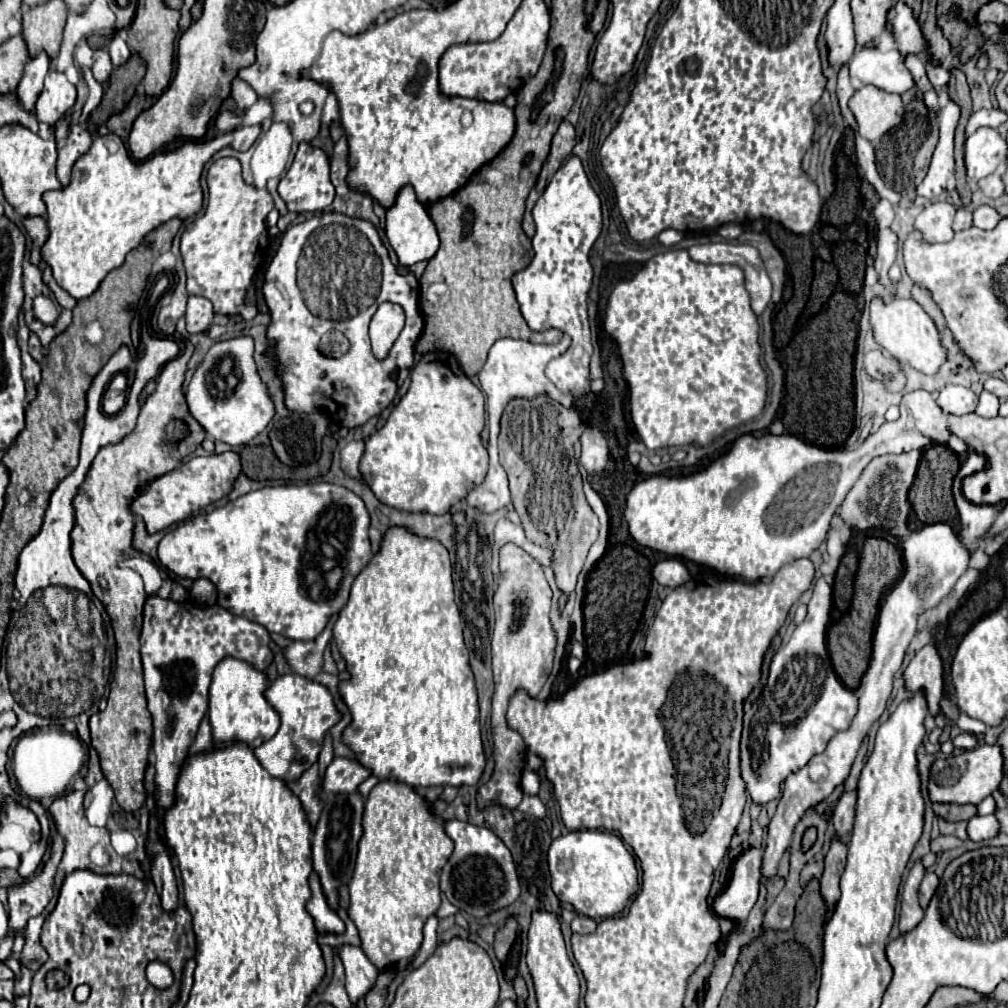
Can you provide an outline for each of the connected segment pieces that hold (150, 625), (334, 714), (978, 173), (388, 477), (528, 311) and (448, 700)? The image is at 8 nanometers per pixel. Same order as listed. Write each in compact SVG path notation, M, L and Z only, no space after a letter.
M159 595L147 597L141 629L141 661L149 711L153 715L153 751L157 757L155 799L159 807L159 821L163 821L163 811L175 801L173 789L179 767L187 757L187 749L209 709L213 669L227 655L243 659L259 671L267 669L273 661L269 651L269 631L263 625L237 617L219 605L199 609L189 603L187 609L185 603L161 599Z
M297 673L275 679L265 691L265 697L277 709L281 717L281 727L273 739L255 749L255 757L269 775L289 783L317 761L317 755L323 747L323 737L335 723L341 721L341 713L335 707L333 695L325 685Z
M989 127L977 129L965 141L965 167L969 179L983 179L1007 159L1005 139Z
M447 351L425 353L411 369L409 391L395 405L387 423L365 439L359 473L375 497L385 505L405 511L429 511L435 515L447 513L451 505L479 485L487 473L487 449L481 443L481 431L485 427L483 405L485 397L481 389L461 371L455 355Z
M571 155L565 161L565 165L561 165L561 169L557 169L557 173L553 175L553 179L549 181L543 195L537 199L537 203L533 207L533 219L535 219L535 227L537 227L537 233L533 237L535 255L525 269L521 269L513 275L511 283L513 283L515 295L517 295L521 313L533 331L547 331L553 327L553 329L567 333L573 339L567 353L561 355L559 359L553 359L547 365L547 371L545 371L547 377L565 393L585 395L589 391L589 359L593 353L591 331L589 331L589 321L587 321L587 295L589 295L591 279L593 279L589 251L601 233L601 201L599 201L597 193L593 191L587 175L583 171L581 159L577 155Z
M389 529L381 541L381 549L371 557L367 567L355 577L349 593L347 605L339 611L337 623L333 627L333 639L339 647L339 653L347 661L347 671L351 673L351 681L341 687L341 695L345 703L349 705L353 713L351 725L343 733L343 741L353 749L357 761L365 767L369 767L375 777L397 777L413 787L431 787L431 785L477 785L483 769L485 769L485 755L483 755L483 743L481 743L481 729L479 729L479 707L477 707L477 691L473 673L469 667L469 649L463 641L463 629L461 629L461 617L459 609L455 605L453 595L453 579L451 579L453 567L449 559L449 551L439 541L429 541L427 537L417 537L415 533L409 533L409 529Z

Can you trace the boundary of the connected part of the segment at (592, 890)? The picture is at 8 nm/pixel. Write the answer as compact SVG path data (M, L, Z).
M569 831L567 835L561 835L553 839L549 853L549 873L551 873L551 889L559 897L561 903L569 903L575 907L577 913L587 915L591 919L603 919L613 917L623 911L629 897L637 891L637 867L633 855L625 849L623 841L607 831Z

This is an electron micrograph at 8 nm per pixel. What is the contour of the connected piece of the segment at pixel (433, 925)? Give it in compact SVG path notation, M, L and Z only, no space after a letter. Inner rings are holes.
M431 915L425 923L425 929L423 929L423 945L421 945L421 951L419 955L415 957L413 961L413 967L419 967L435 949L435 929L437 929L437 917Z

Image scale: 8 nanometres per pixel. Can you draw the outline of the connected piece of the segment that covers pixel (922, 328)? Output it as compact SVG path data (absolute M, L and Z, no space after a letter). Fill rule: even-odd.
M875 297L871 301L869 325L873 329L873 337L877 345L887 349L901 363L907 363L929 375L929 373L935 373L939 365L945 361L945 349L941 347L941 337L935 323L913 299L893 297L891 301L883 301L881 297Z

